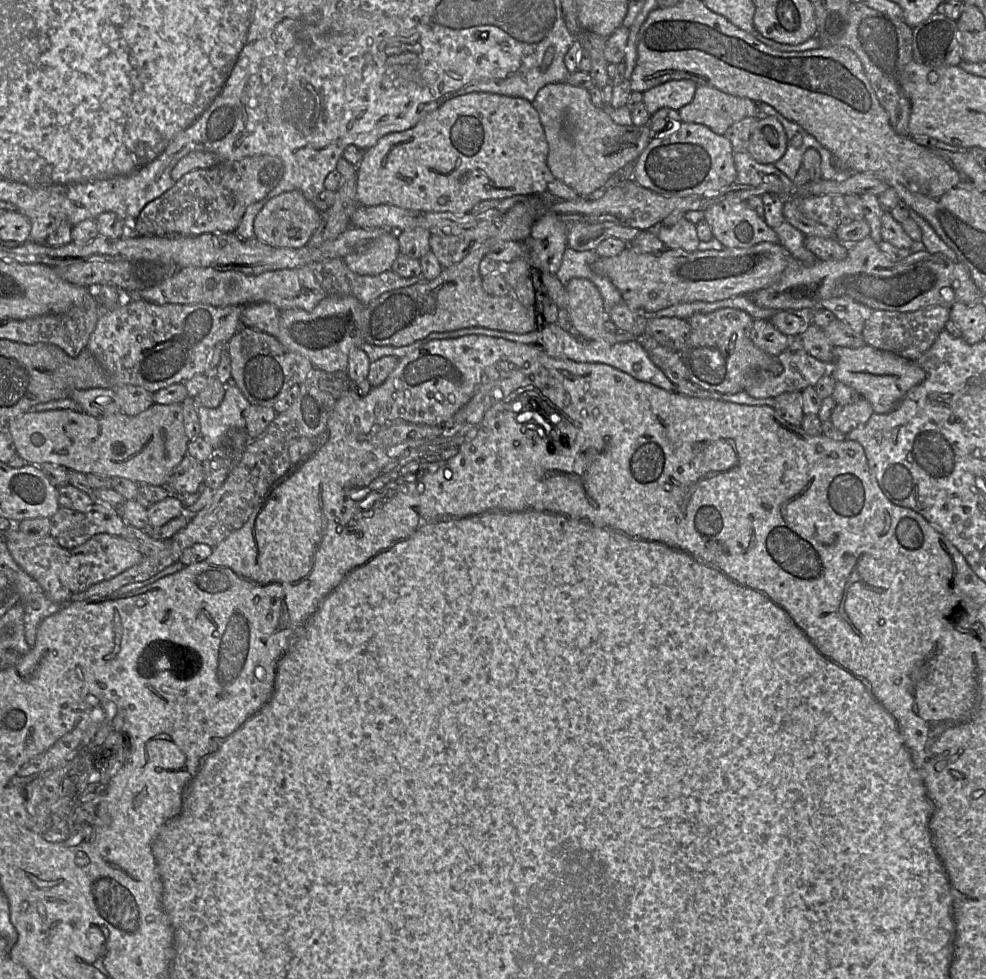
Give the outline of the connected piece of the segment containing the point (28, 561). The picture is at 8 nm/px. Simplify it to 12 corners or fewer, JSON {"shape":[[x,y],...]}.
{"shape":[[4,531],[16,563],[59,604],[138,564],[121,536],[72,549]]}

